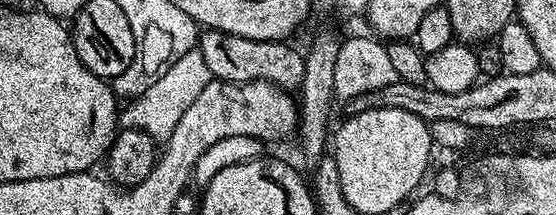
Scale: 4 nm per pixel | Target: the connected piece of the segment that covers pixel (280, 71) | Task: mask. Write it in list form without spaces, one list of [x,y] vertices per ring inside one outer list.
[[[208,28],[200,35],[197,48],[203,53],[212,77],[228,80],[230,84],[248,84],[254,80],[264,80],[279,88],[295,90],[302,85],[305,74],[304,53],[290,48],[290,43],[281,40],[254,40],[241,38],[237,34]]]

